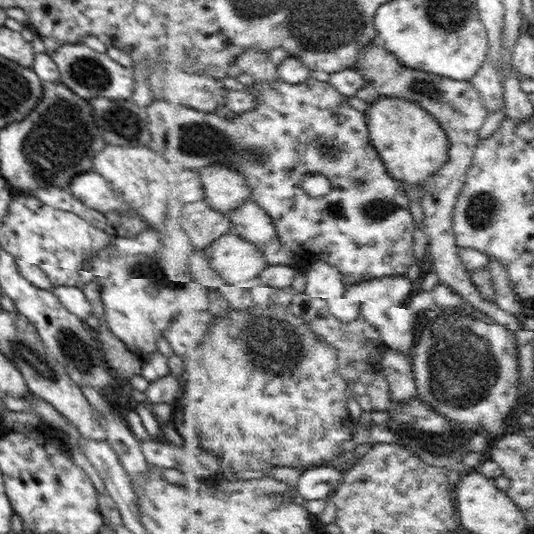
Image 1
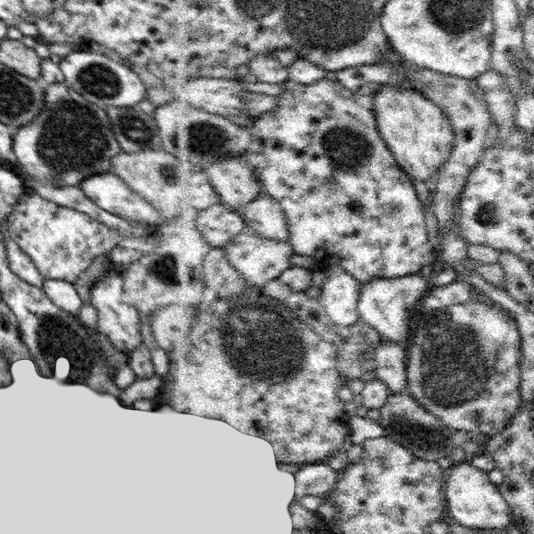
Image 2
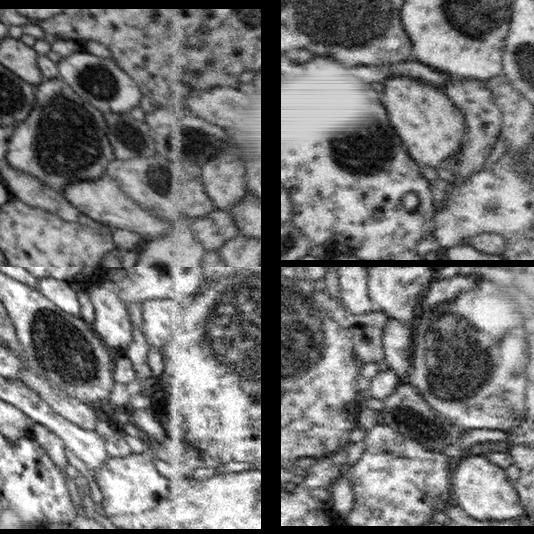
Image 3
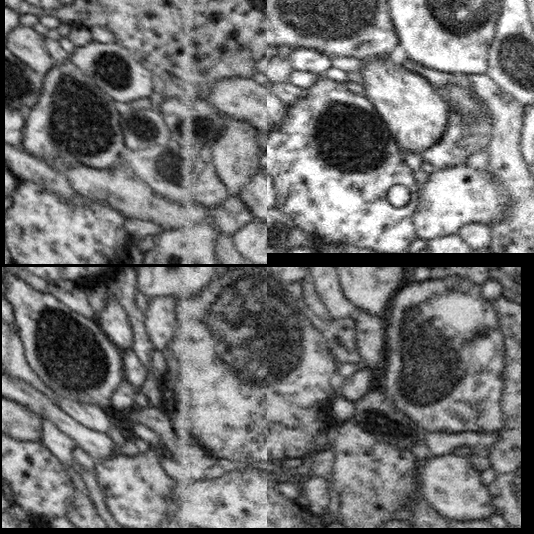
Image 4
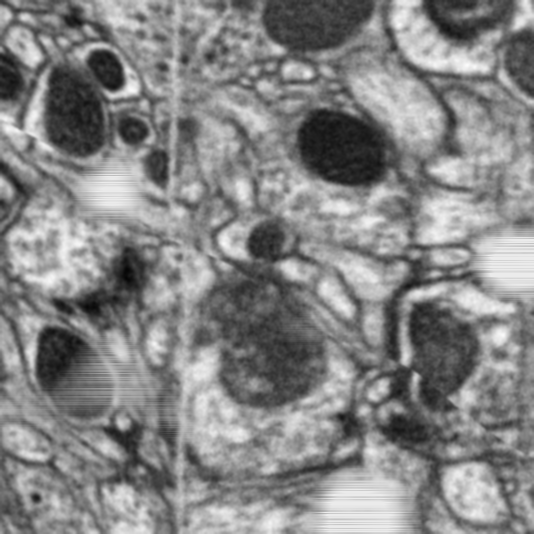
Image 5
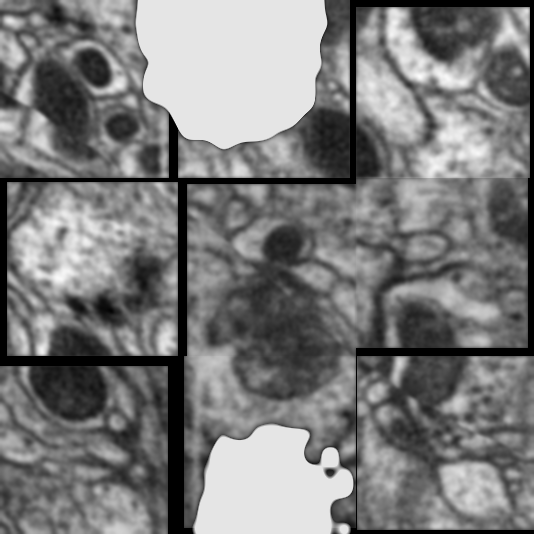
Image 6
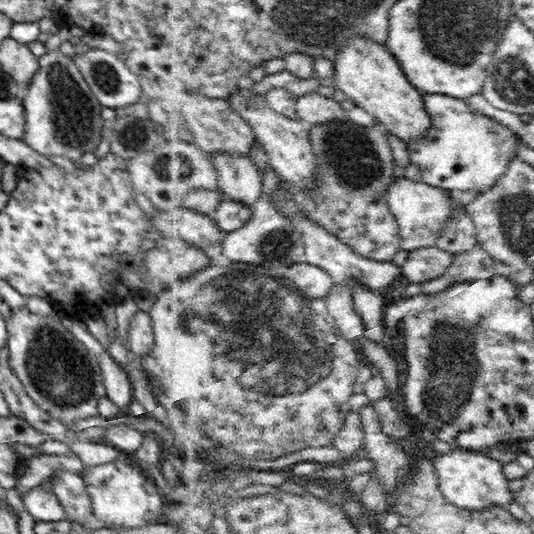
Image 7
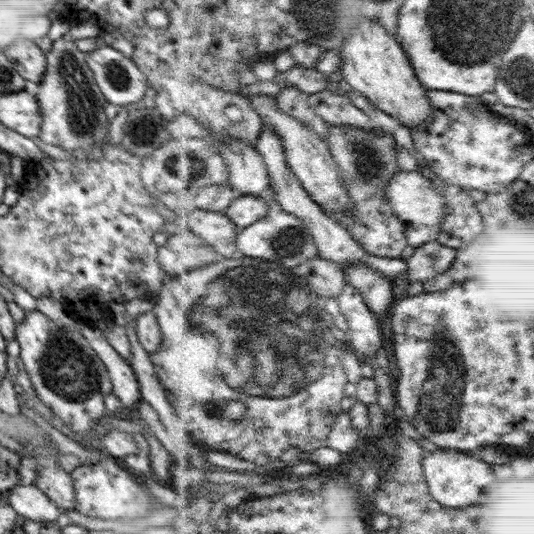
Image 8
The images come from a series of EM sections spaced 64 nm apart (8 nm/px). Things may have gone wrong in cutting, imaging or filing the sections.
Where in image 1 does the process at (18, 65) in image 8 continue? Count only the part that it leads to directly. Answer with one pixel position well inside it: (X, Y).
(9, 44)

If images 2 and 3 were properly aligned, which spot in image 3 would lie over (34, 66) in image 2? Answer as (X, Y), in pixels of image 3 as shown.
(32, 66)

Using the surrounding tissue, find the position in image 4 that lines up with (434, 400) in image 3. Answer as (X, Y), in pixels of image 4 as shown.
(407, 402)

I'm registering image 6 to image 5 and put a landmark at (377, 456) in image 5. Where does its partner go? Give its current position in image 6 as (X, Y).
(374, 458)

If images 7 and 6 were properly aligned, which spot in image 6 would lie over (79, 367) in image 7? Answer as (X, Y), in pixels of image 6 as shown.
(87, 380)

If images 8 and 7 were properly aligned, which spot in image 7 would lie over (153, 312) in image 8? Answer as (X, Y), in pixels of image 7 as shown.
(144, 315)

